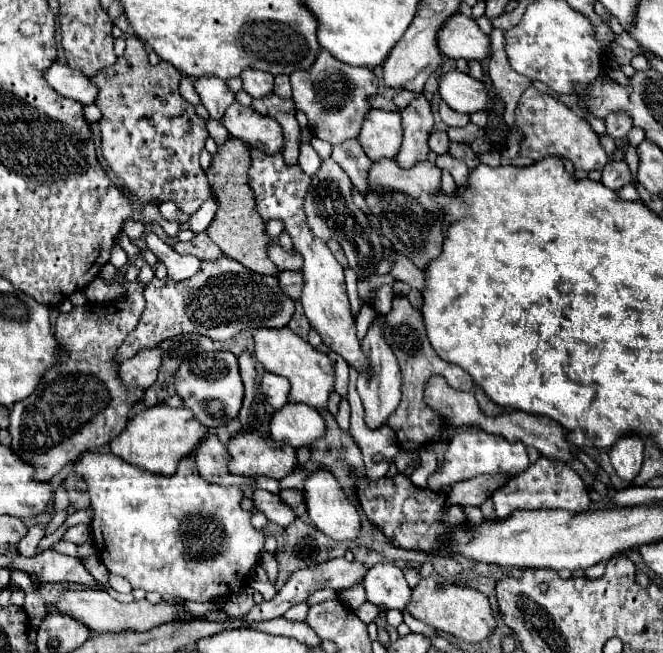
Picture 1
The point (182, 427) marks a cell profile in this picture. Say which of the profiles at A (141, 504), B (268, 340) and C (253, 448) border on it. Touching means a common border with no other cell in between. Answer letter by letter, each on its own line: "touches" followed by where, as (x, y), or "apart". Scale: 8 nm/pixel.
A: touches (145, 468)
B: apart
C: apart

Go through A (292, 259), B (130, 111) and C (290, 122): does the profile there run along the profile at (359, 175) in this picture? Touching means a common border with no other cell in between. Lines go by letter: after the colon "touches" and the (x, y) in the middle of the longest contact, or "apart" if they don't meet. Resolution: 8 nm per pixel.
A: apart
B: apart
C: apart

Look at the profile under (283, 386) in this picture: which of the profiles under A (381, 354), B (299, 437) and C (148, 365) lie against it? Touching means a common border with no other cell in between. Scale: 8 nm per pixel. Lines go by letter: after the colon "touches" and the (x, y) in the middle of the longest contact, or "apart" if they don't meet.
A: apart
B: touches (283, 406)
C: apart

